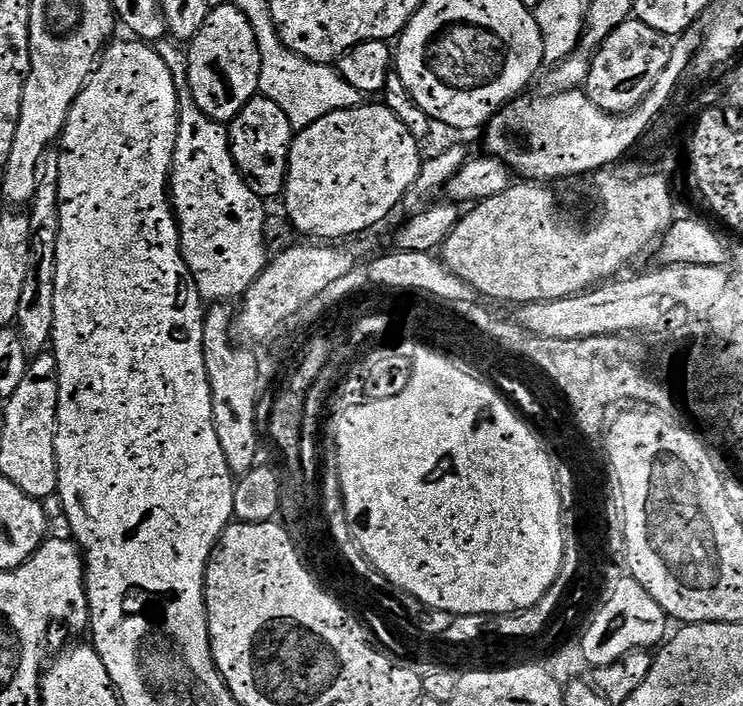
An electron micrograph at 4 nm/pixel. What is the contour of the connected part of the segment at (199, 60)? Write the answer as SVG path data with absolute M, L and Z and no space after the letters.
M225 2L211 9L198 34L187 49L188 89L194 102L210 118L231 122L260 90L260 47L254 30L236 8L235 3Z

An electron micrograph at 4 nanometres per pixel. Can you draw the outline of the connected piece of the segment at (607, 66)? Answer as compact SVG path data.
M629 18L614 30L599 48L595 49L588 65L586 88L622 88L622 86L642 86L645 94L650 94L650 86L658 82L658 74L666 69L670 58L670 40L658 30L646 26L642 21Z

